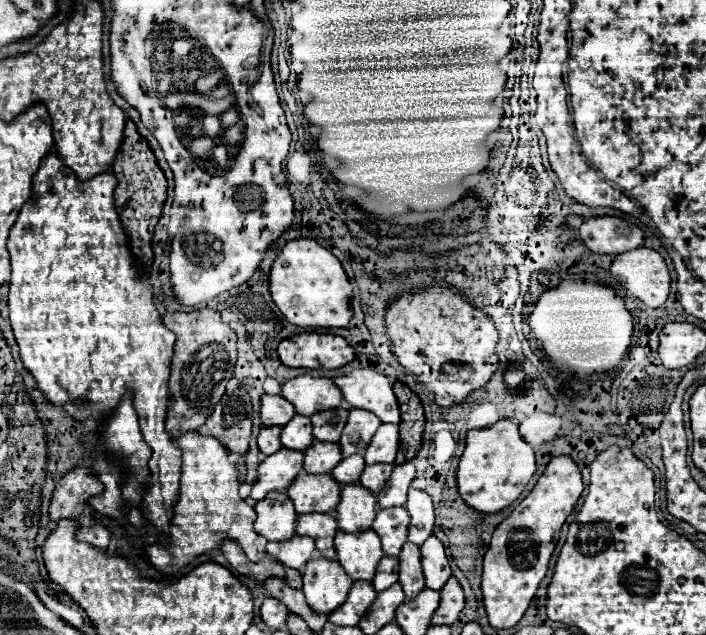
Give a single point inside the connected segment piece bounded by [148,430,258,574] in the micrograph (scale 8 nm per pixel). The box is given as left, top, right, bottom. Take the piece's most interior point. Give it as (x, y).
(209, 509)

